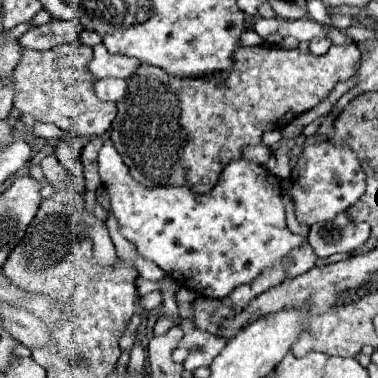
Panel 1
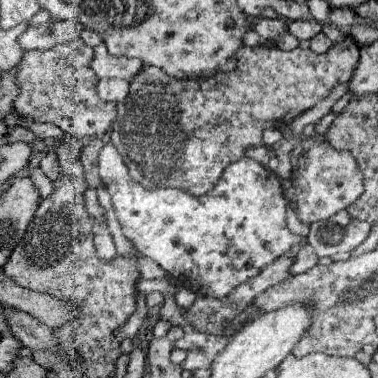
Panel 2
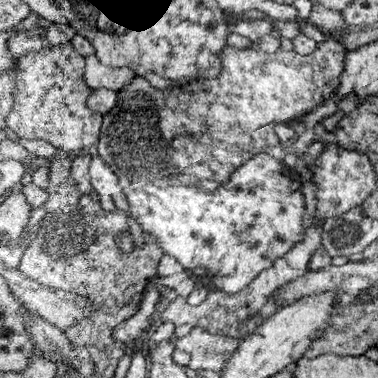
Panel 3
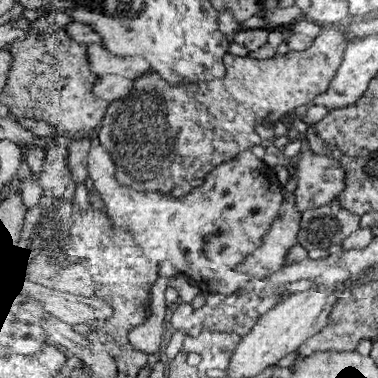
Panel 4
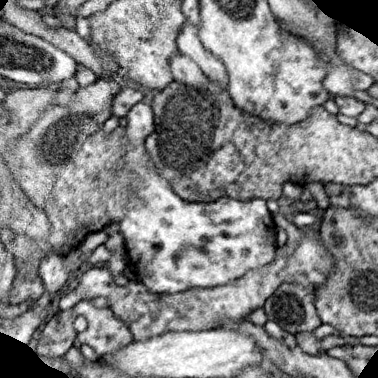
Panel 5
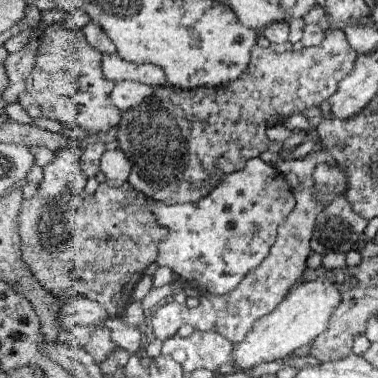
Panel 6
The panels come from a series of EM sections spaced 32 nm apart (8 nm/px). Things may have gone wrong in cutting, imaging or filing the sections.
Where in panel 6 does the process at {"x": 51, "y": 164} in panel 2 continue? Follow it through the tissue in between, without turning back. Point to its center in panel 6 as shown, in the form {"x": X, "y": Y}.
{"x": 44, "y": 156}

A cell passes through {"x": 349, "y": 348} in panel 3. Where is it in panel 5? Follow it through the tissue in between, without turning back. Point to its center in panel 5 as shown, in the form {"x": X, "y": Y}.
{"x": 283, "y": 374}

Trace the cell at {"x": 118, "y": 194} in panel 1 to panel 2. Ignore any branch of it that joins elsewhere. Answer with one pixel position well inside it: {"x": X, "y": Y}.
{"x": 212, "y": 243}

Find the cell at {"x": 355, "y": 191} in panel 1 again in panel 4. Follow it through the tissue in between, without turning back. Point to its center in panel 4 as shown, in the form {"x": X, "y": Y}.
{"x": 320, "y": 178}

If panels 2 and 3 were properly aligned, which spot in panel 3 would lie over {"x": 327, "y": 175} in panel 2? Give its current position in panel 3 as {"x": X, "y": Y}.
{"x": 343, "y": 173}

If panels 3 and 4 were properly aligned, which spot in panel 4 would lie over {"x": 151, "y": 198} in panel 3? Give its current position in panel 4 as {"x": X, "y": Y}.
{"x": 125, "y": 200}

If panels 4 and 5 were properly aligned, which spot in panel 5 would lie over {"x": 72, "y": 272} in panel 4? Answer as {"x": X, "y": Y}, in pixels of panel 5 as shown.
{"x": 42, "y": 172}

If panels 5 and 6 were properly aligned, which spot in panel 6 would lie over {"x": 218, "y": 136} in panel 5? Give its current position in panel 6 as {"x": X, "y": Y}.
{"x": 182, "y": 123}

